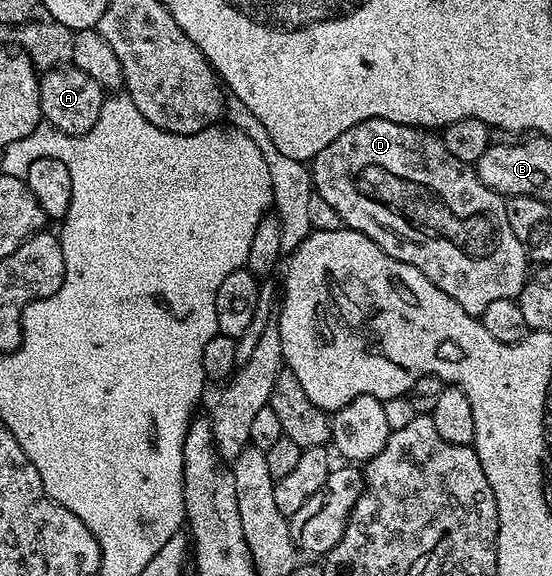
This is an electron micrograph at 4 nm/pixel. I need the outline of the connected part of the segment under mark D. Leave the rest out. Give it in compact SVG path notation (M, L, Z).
M381 117L366 119L362 123L350 127L350 131L342 131L342 135L338 135L338 139L334 139L334 143L330 143L330 147L318 151L318 155L310 162L310 170L315 196L319 200L321 197L344 220L341 222L347 228L358 231L369 237L374 243L378 243L378 247L382 247L382 251L386 251L386 255L390 255L402 263L410 263L410 267L418 267L418 271L422 271L422 275L426 275L426 279L430 279L430 283L434 283L442 291L446 291L446 295L450 295L450 299L454 299L454 303L458 303L462 307L462 311L466 311L472 317L480 317L486 311L486 307L498 299L519 298L524 282L530 277L530 269L528 273L530 253L526 246L515 237L514 230L511 229L510 223L506 219L505 198L501 197L499 193L495 193L490 187L486 187L486 183L482 183L482 179L473 166L454 159L454 155L450 155L450 151L446 151L443 140L435 132L415 125L399 125Z

